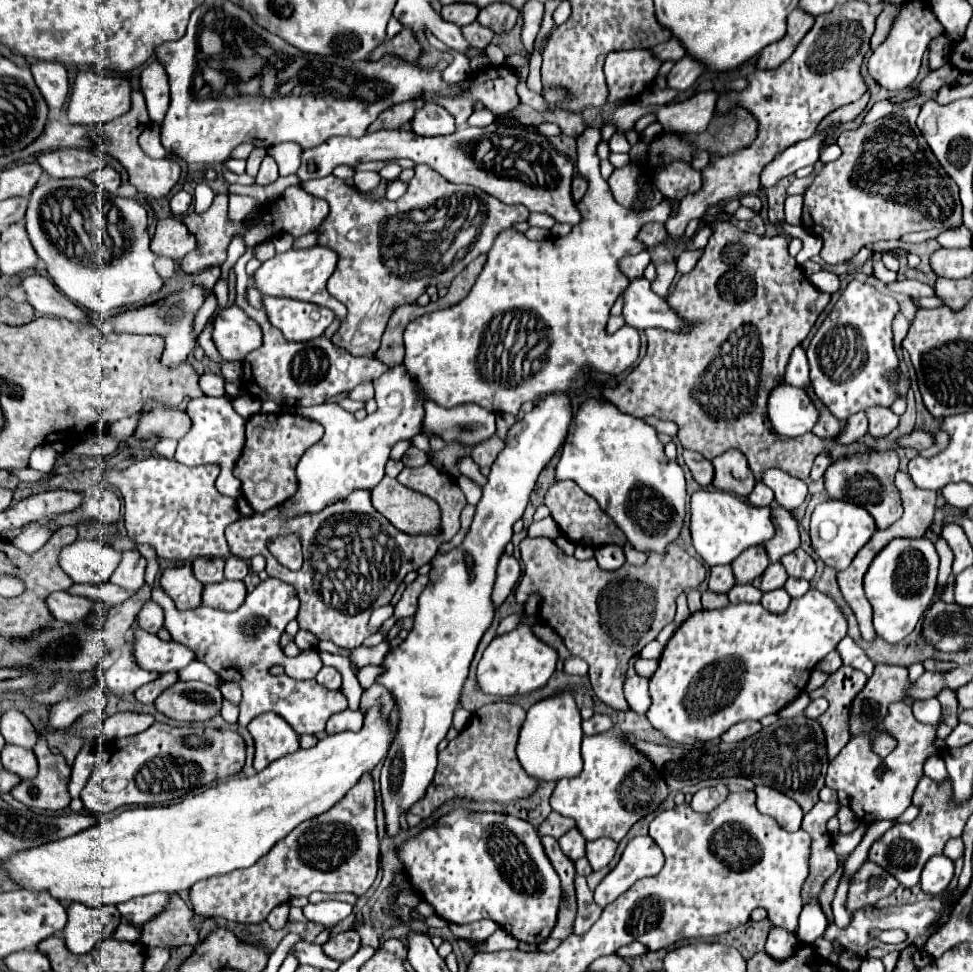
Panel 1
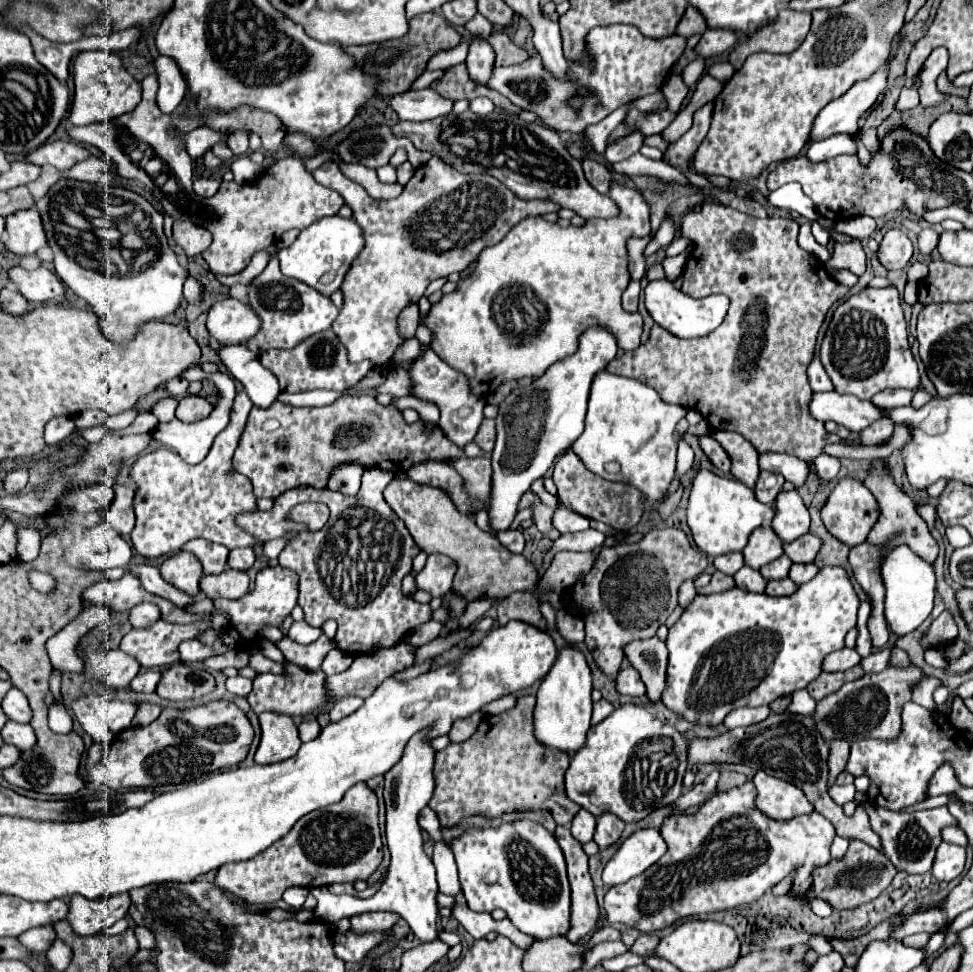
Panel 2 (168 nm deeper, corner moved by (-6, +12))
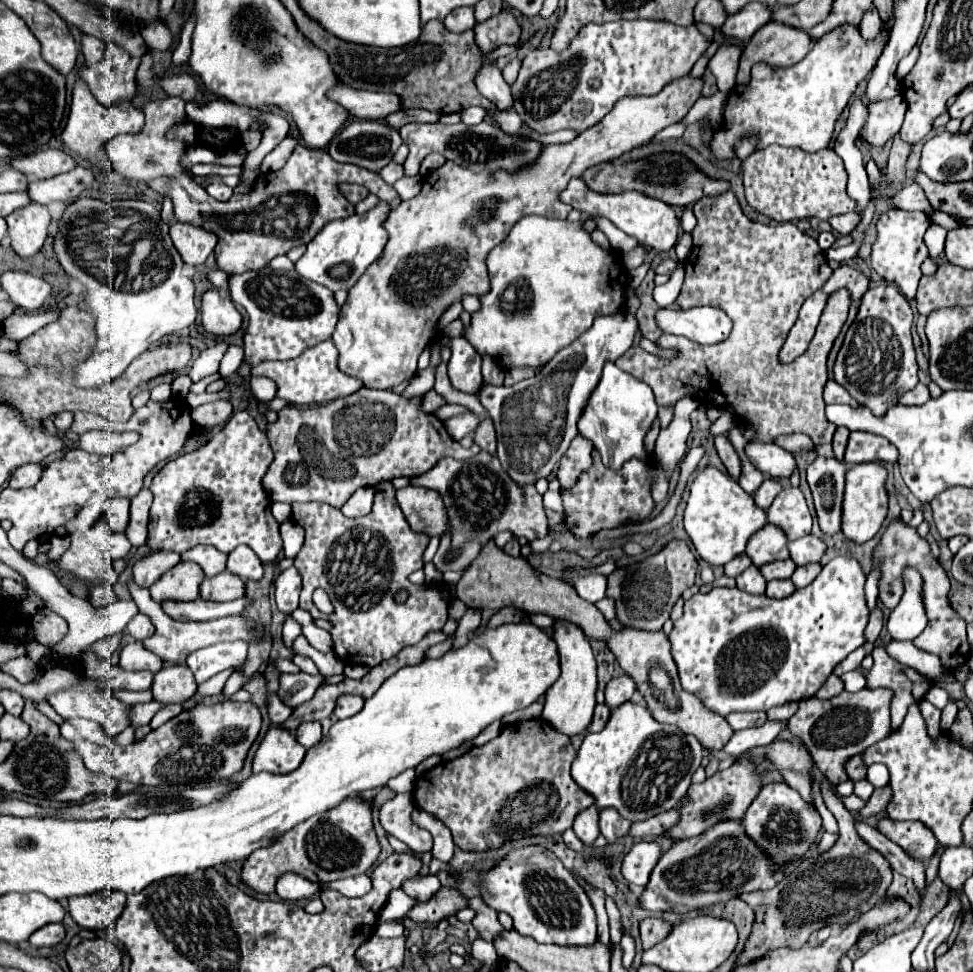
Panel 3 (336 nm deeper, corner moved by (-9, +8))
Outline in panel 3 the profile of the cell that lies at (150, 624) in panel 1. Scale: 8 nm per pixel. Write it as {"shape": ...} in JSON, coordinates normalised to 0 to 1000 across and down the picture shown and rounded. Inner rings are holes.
{"shape":[[[140,632],[140,634],[132,640],[129,650],[132,650],[134,654],[138,654],[140,658],[148,658],[148,656],[152,656],[152,654],[158,652],[158,642],[154,640],[154,636],[152,636],[150,632]]]}

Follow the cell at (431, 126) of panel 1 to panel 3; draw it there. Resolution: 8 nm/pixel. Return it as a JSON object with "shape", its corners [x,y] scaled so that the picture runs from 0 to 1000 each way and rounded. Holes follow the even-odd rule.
{"shape":[[[356,86],[341,91],[337,99],[351,107],[362,119],[376,123],[395,123],[399,117],[413,113],[413,101],[409,101],[407,97],[376,95],[360,91]]]}

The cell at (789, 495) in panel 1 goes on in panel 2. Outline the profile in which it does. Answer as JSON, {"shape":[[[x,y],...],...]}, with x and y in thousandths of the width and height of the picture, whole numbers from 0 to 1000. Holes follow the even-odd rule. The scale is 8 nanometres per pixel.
{"shape":[[[799,465],[780,467],[780,481],[803,488],[807,494],[815,496],[817,502],[825,500],[829,494],[829,488],[831,488],[831,479],[825,473],[821,473],[813,467],[799,467]]]}

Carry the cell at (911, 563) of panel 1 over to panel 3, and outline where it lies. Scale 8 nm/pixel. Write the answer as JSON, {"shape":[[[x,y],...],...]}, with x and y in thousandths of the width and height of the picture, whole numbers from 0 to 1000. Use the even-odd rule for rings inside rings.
{"shape":[[[933,582],[927,588],[929,611],[923,623],[915,630],[911,646],[919,658],[939,658],[952,646],[952,626],[948,615],[948,593],[941,584]]]}

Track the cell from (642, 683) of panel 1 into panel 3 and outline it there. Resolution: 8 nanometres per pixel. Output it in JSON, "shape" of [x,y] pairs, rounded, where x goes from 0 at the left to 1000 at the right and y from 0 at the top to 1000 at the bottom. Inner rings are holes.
{"shape":[[[645,693],[637,698],[629,698],[623,706],[623,724],[627,728],[635,728],[637,724],[645,722],[652,712],[654,712],[654,702]]]}

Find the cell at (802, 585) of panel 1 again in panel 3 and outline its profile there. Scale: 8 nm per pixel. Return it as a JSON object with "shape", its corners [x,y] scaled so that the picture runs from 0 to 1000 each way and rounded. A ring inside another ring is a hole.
{"shape":[[[828,580],[828,582],[820,582],[818,586],[816,586],[816,593],[814,593],[814,599],[816,599],[816,603],[818,605],[826,605],[826,603],[830,603],[839,593],[841,593],[841,588],[845,586],[845,582],[843,580]]]}

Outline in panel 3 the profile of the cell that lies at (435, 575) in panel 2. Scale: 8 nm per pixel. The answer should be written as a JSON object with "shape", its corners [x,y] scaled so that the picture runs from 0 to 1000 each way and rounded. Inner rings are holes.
{"shape":[[[493,465],[483,473],[452,473],[442,486],[425,490],[421,496],[425,500],[450,504],[456,512],[467,545],[452,556],[450,568],[444,576],[448,586],[454,591],[460,586],[477,586],[491,572],[493,562],[516,545],[526,545],[530,553],[539,551],[545,558],[563,549],[563,533],[557,521],[557,510],[549,500],[539,504],[532,502],[514,481],[512,471],[506,467]]]}

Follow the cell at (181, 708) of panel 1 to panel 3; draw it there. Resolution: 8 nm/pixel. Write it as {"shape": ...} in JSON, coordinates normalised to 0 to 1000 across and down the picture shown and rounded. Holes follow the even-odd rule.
{"shape":[[[169,685],[156,704],[158,720],[164,724],[189,724],[201,714],[201,700],[191,685]]]}

